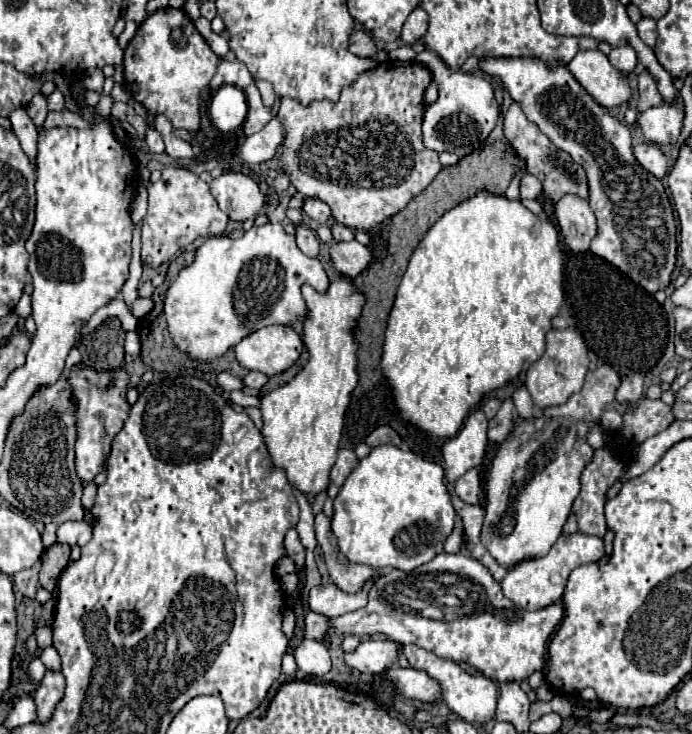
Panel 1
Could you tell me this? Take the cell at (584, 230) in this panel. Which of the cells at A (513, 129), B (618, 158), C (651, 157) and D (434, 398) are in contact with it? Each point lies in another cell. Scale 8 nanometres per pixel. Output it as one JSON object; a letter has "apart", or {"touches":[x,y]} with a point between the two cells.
{"A":{"touches":[571,194]},"B":{"touches":[595,220]},"C":"apart","D":{"touches":[558,235]}}

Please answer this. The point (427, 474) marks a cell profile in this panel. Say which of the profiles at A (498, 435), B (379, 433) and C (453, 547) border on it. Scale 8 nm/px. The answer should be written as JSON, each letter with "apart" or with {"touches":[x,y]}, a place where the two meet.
{"A":"apart","B":{"touches":[386,443]},"C":{"touches":[447,536]}}

